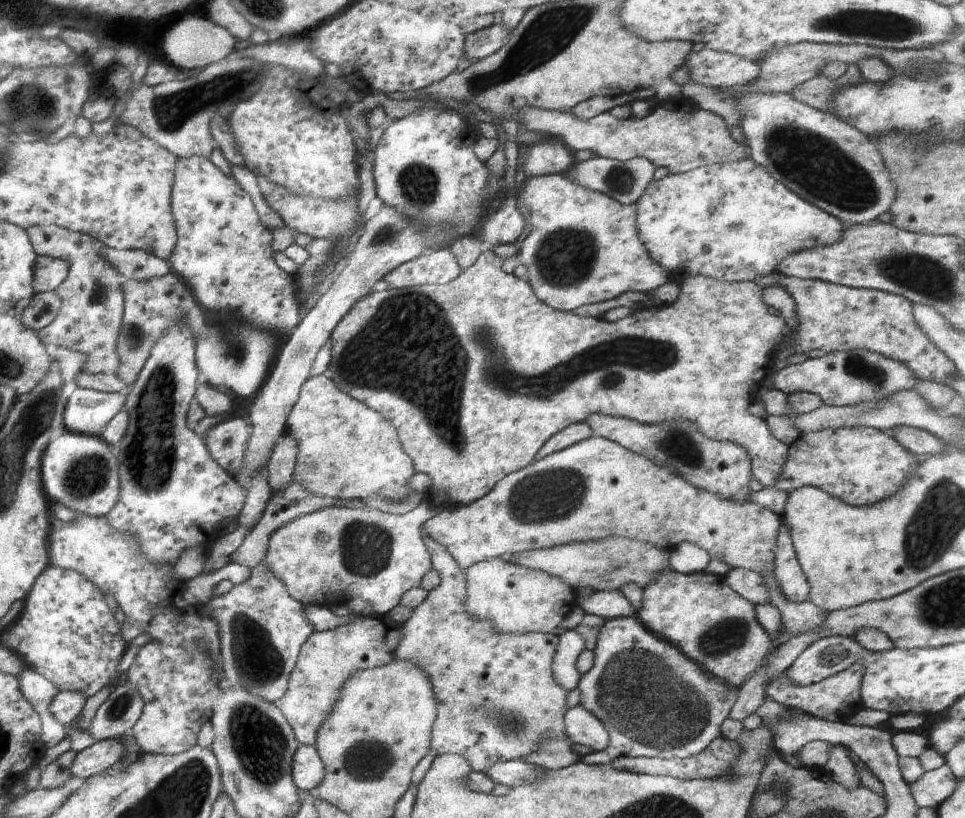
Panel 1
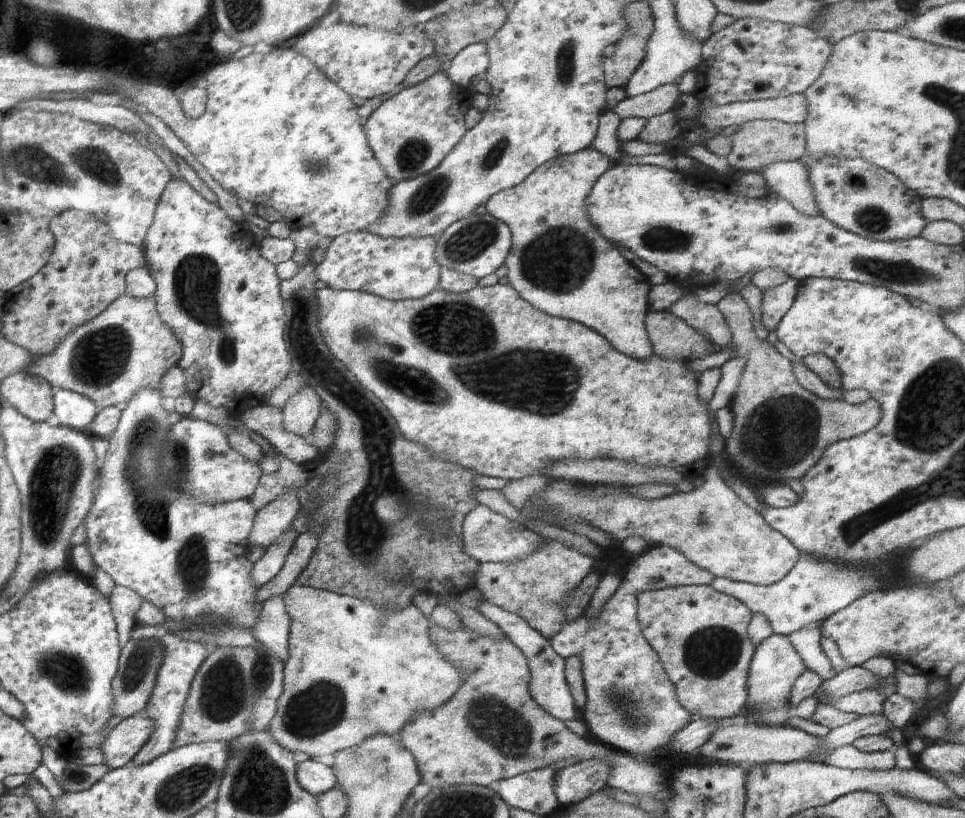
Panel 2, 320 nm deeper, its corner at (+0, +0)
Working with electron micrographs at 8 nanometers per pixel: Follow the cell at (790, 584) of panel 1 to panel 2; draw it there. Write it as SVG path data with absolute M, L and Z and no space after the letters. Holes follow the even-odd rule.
M817 624L803 627L790 633L788 636L792 646L802 658L806 668L814 671L821 681L829 681L834 678L839 670L834 668L825 652L821 649L821 630Z

